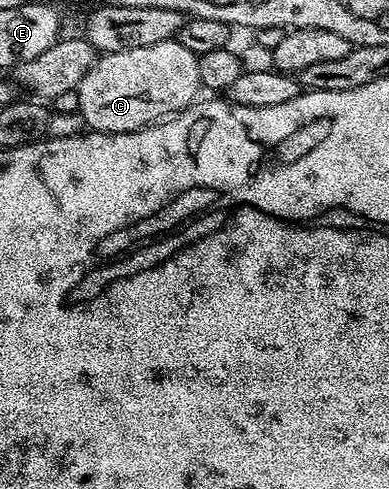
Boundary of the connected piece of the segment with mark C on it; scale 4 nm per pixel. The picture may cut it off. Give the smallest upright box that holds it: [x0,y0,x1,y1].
[78,38,199,132]

